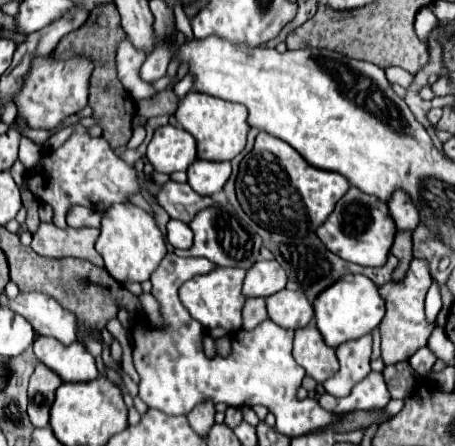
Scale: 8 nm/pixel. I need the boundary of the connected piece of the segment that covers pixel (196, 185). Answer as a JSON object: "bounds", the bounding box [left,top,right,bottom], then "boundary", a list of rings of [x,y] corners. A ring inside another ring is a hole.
{"bounds":[188,159,230,195],"boundary":[[[196,159],[188,173],[188,185],[200,193],[200,195],[214,195],[218,191],[222,191],[224,183],[230,177],[230,163],[214,163],[214,161],[202,161]]]}

